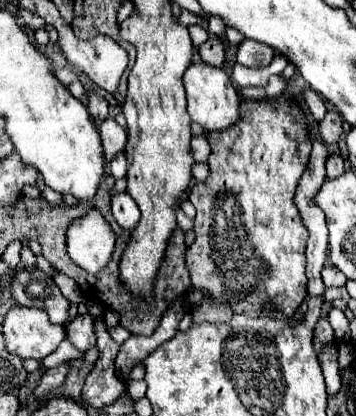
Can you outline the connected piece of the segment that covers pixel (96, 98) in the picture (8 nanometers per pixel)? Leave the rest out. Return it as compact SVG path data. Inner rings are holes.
M95 90L87 92L87 100L89 100L87 110L89 110L91 118L95 120L95 124L101 124L107 118L107 108L109 108L107 100L99 92L95 92Z

